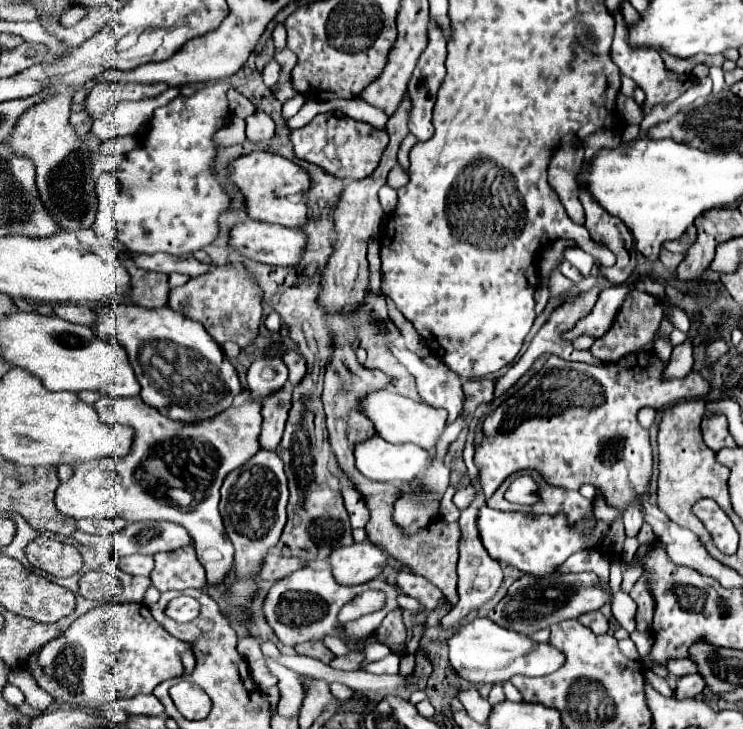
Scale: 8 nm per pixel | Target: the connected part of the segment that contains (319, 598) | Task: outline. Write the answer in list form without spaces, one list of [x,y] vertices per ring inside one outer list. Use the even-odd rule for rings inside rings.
[[[303,567],[291,575],[287,575],[285,579],[277,581],[269,593],[265,595],[265,601],[263,601],[263,615],[267,619],[267,623],[271,625],[271,629],[275,631],[277,639],[283,643],[283,645],[297,645],[297,643],[303,643],[303,641],[309,641],[309,639],[323,639],[323,635],[335,635],[335,637],[349,637],[349,639],[367,639],[371,633],[377,631],[379,623],[383,621],[383,617],[397,609],[397,589],[391,587],[387,581],[383,581],[381,577],[375,577],[373,581],[365,583],[365,585],[355,585],[355,587],[343,587],[343,585],[337,585],[337,581],[333,579],[333,575],[325,569],[325,571],[313,571],[309,567]],[[369,589],[377,589],[377,591],[383,591],[387,595],[387,601],[385,605],[379,609],[379,611],[373,611],[369,615],[363,615],[355,621],[349,621],[345,627],[343,633],[337,633],[337,627],[341,627],[341,623],[337,621],[337,613],[339,609],[353,601],[357,595],[361,595],[363,591],[369,591]]]

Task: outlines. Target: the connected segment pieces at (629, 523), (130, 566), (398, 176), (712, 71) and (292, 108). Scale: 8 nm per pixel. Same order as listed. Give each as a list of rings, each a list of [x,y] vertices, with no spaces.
[[[637,497],[637,499],[633,499],[633,501],[627,505],[627,509],[625,509],[625,513],[623,513],[623,525],[625,525],[625,533],[627,533],[629,537],[635,537],[635,535],[639,533],[641,523],[643,523],[641,505],[643,505],[643,499]]]
[[[131,555],[125,559],[119,559],[121,571],[125,571],[129,575],[149,577],[149,573],[153,571],[153,565],[155,565],[155,561],[151,557],[145,557],[145,555]]]
[[[397,165],[397,167],[389,173],[389,177],[387,177],[387,185],[389,185],[389,187],[393,187],[393,189],[403,187],[407,181],[409,181],[409,175],[407,175],[399,165]]]
[[[711,67],[709,69],[709,76],[713,82],[712,92],[715,94],[721,92],[725,84],[722,67]]]
[[[295,95],[293,99],[289,99],[289,101],[283,105],[283,113],[281,113],[281,117],[283,117],[283,119],[293,117],[293,115],[303,107],[303,103],[305,103],[305,97],[303,97],[303,95]]]

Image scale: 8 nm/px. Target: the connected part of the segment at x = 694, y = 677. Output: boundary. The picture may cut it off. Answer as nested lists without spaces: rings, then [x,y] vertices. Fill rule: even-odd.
[[[698,673],[686,674],[677,679],[677,689],[675,689],[675,697],[697,697],[705,689],[705,681]]]

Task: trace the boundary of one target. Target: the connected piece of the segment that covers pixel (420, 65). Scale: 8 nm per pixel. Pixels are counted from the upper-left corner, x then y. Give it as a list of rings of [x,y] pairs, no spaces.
[[[435,23],[429,25],[429,45],[427,49],[421,53],[419,61],[417,61],[417,67],[413,71],[413,77],[409,81],[409,95],[411,95],[411,101],[413,101],[413,107],[411,107],[411,119],[409,119],[409,129],[411,133],[419,139],[419,141],[425,141],[433,135],[433,125],[431,125],[431,111],[433,111],[433,103],[435,103],[435,95],[437,95],[437,89],[445,77],[445,55],[447,55],[447,41],[441,33],[441,29],[437,29]]]

